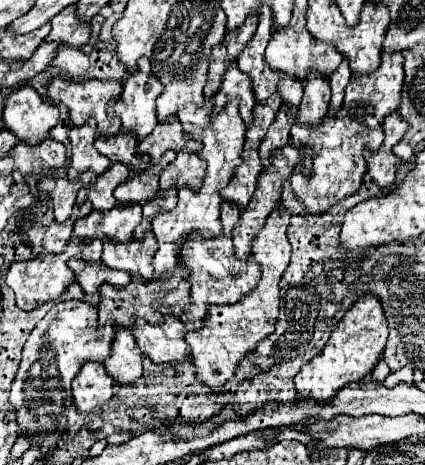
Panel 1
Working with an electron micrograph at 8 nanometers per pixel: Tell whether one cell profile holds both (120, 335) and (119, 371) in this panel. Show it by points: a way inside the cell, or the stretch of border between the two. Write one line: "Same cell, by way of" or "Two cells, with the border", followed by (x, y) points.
Same cell, by way of (121, 353)

